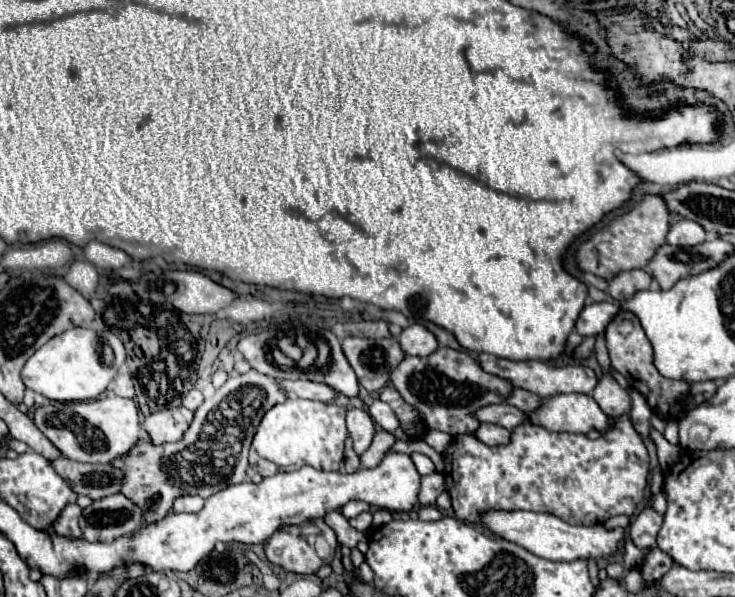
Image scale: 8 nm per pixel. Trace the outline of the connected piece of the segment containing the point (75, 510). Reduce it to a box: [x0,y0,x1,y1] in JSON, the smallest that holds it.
[53,505,83,539]

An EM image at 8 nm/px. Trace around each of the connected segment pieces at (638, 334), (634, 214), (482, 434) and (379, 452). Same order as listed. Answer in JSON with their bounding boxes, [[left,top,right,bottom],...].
[[605,311,689,421],[575,195,669,279],[473,423,509,445],[361,431,395,467]]

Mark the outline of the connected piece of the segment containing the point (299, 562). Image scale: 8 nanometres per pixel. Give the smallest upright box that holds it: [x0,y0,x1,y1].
[265,521,335,573]

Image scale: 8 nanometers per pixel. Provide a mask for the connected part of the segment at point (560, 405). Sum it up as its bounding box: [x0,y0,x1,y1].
[527,393,609,433]

